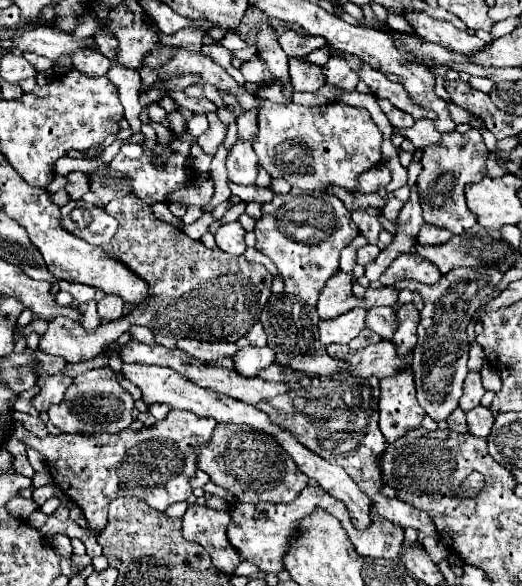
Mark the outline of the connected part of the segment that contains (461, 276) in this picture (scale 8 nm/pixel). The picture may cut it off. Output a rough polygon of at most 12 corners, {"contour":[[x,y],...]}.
{"contour":[[454,268],[408,280],[424,308],[414,348],[418,402],[436,422],[462,396],[466,326],[504,272]]}

